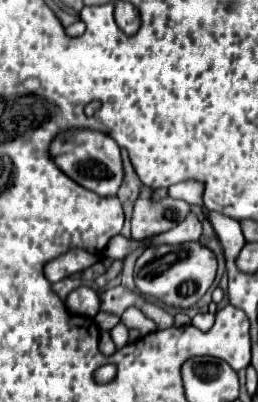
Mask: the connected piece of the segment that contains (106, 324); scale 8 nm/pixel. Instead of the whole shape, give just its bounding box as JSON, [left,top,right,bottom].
[94,312,120,332]

